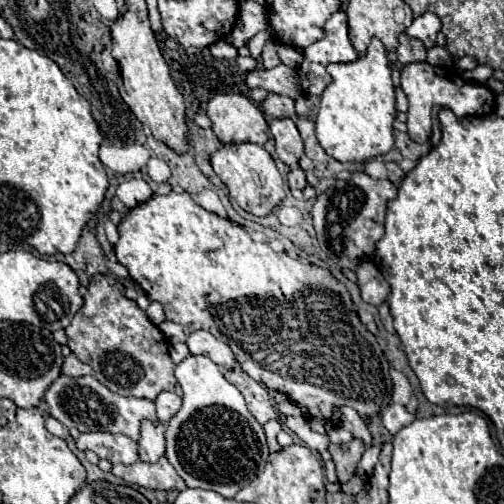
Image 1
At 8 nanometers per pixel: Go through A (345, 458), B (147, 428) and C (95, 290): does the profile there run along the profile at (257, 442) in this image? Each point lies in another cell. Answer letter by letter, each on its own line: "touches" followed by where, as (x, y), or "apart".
A: apart
B: touches (164, 439)
C: touches (175, 374)

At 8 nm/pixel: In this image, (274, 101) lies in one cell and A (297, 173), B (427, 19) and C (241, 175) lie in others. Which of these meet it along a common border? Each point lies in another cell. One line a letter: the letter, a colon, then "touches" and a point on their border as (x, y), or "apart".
A: apart
B: apart
C: apart

